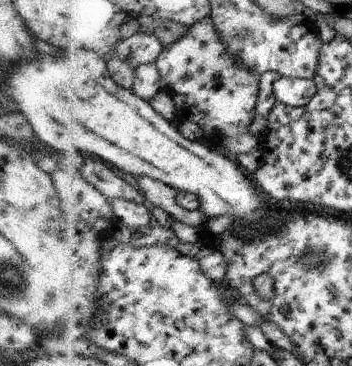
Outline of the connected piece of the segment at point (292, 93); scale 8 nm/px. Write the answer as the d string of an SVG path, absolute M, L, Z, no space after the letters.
M283 77L274 84L274 94L277 101L294 108L310 105L314 99L315 91L315 82L307 78Z

